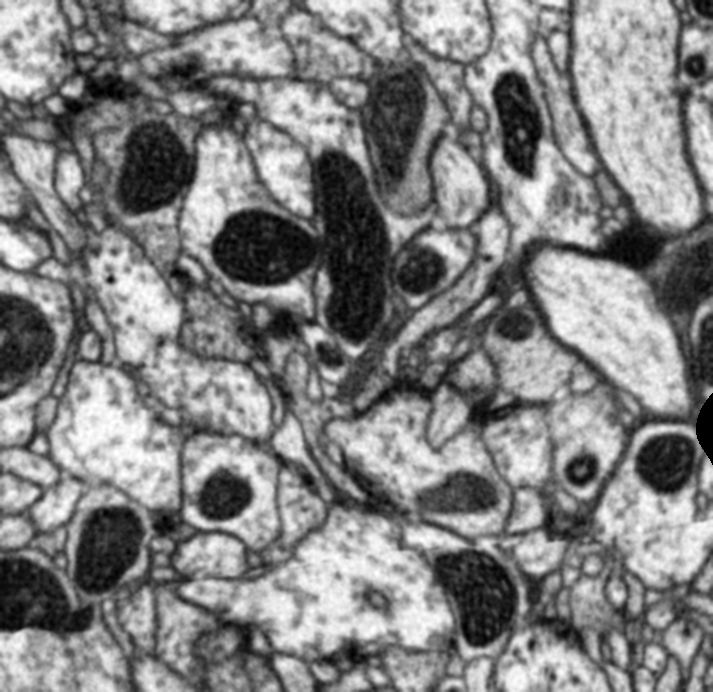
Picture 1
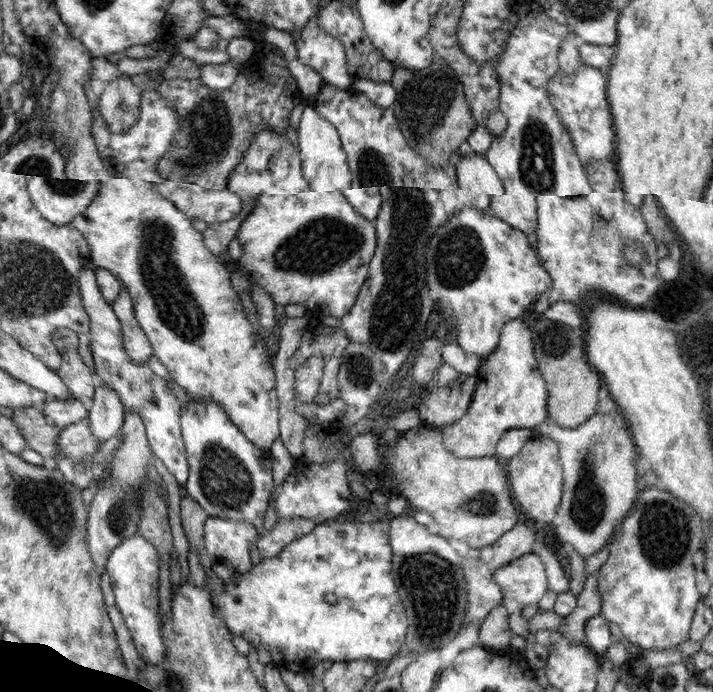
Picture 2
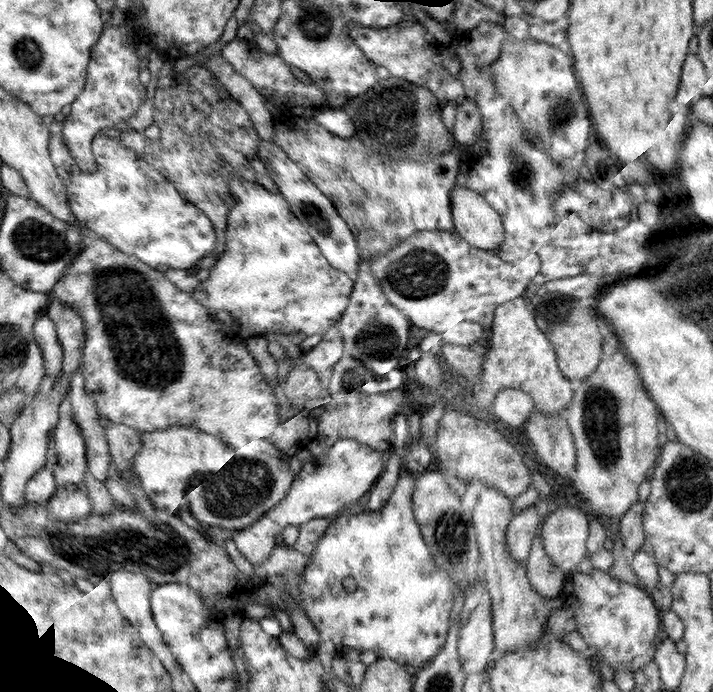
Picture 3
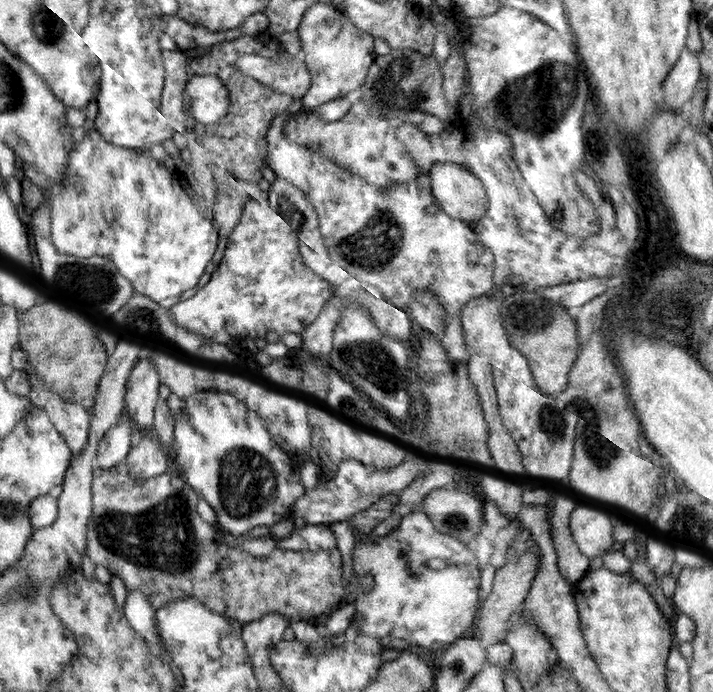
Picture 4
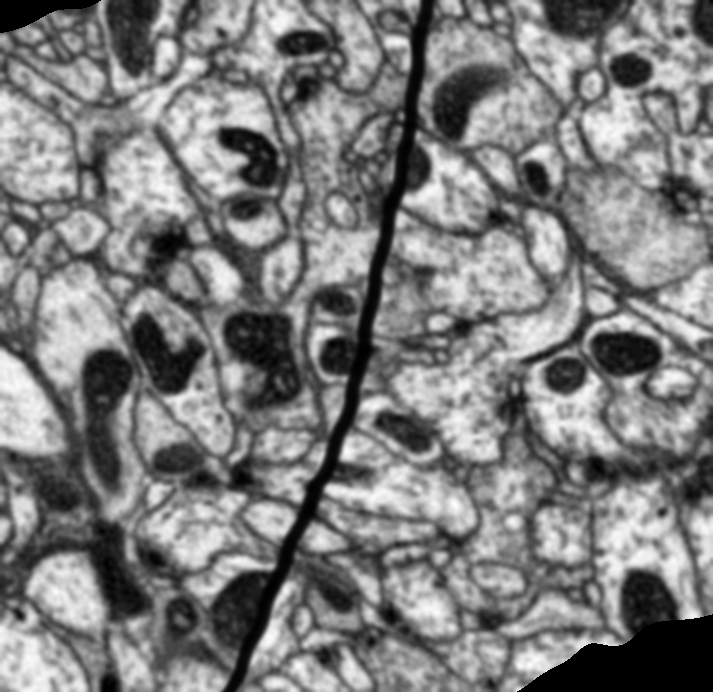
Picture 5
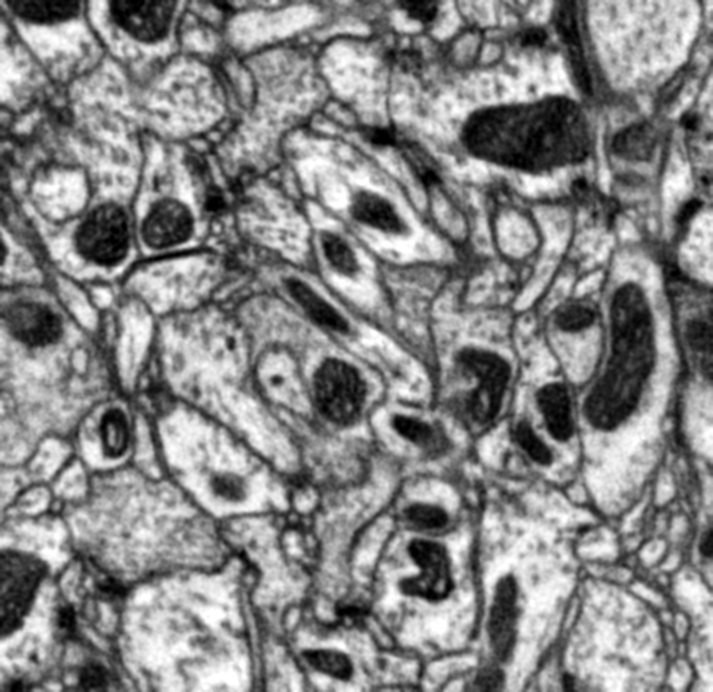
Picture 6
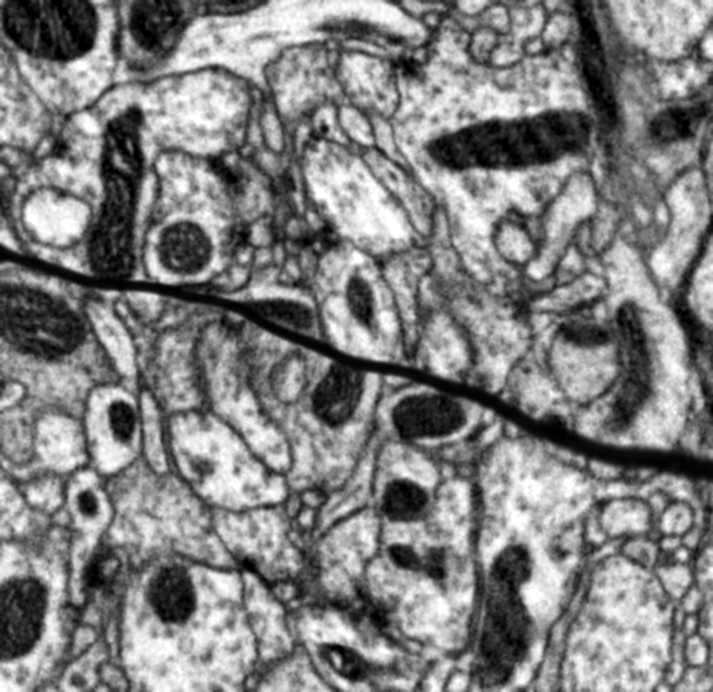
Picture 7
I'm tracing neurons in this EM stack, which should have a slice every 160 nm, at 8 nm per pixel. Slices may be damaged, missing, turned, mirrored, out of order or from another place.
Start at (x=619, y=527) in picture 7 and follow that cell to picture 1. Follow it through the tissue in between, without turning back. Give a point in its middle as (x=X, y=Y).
(x=538, y=553)

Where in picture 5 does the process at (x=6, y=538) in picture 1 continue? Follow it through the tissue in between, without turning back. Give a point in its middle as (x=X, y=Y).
(x=495, y=163)

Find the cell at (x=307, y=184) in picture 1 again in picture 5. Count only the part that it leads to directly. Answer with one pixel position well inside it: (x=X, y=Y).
(x=376, y=414)

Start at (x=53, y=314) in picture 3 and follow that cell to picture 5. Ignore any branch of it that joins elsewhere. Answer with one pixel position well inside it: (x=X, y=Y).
(x=598, y=302)

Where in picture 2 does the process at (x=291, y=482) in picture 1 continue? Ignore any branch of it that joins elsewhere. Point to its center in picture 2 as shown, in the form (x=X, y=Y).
(x=288, y=529)

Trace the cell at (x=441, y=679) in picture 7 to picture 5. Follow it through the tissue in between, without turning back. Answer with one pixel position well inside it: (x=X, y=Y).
(x=145, y=109)

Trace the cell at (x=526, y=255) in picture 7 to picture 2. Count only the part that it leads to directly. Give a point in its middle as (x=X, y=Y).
(x=513, y=201)

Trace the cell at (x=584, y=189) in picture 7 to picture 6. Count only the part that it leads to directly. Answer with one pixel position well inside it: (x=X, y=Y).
(x=555, y=221)

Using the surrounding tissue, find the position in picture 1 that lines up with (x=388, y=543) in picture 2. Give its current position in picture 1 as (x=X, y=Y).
(x=396, y=538)

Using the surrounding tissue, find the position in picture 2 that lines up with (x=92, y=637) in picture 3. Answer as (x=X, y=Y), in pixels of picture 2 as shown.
(x=46, y=570)

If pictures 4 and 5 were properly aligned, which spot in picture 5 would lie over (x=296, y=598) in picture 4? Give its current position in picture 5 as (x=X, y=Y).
(x=347, y=88)

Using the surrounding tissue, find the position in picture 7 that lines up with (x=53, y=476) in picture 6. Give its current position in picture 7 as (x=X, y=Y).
(x=57, y=474)

